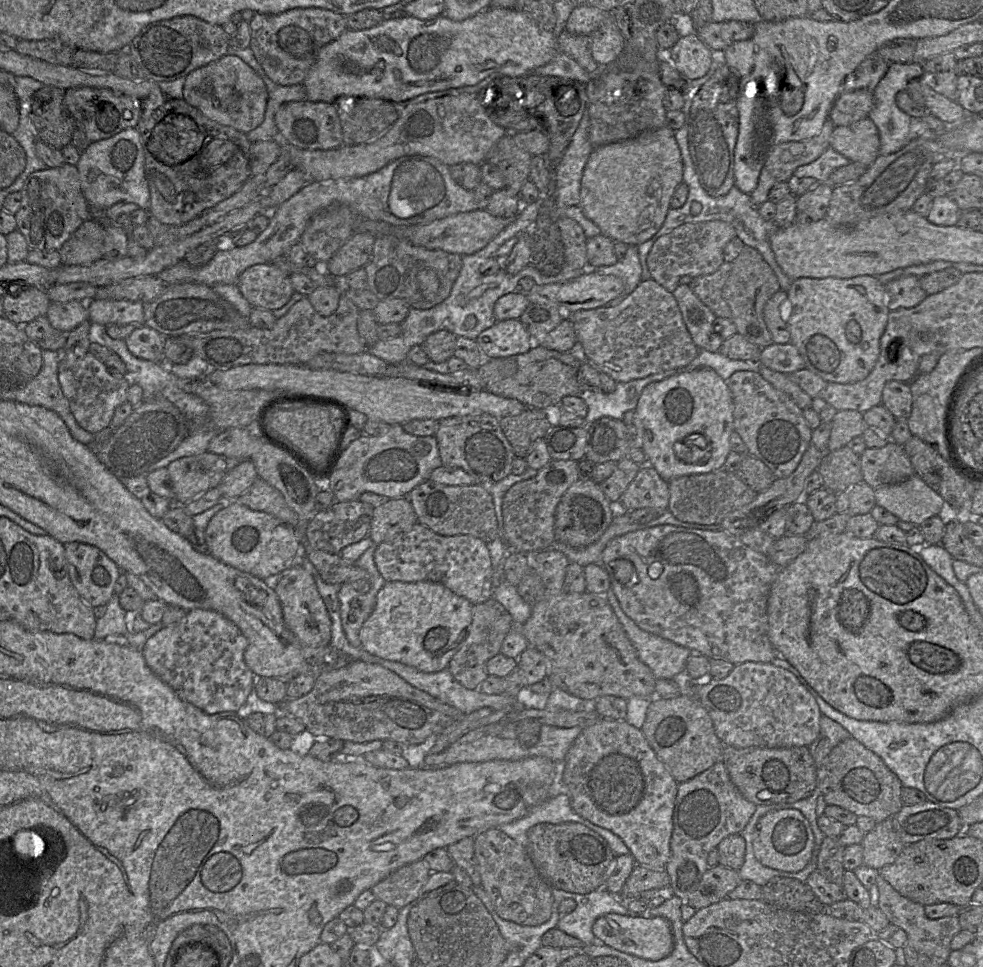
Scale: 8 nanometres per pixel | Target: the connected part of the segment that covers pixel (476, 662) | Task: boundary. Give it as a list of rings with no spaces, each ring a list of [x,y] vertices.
[[[490,598],[473,605],[467,636],[447,665],[455,680],[468,689],[478,690],[478,685],[489,676],[486,670],[487,661],[500,653],[502,642],[513,625],[512,616],[495,599]]]

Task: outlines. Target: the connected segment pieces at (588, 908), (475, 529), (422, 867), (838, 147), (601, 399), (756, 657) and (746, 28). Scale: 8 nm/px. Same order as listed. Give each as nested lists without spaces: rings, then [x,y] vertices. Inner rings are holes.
[[[551,887],[556,903],[562,899],[571,898],[576,902],[576,908],[562,916],[557,927],[563,932],[580,939],[584,945],[602,942],[593,933],[594,922],[602,915],[616,913],[627,916],[651,917],[651,908],[642,913],[632,913],[627,910],[617,895],[608,892],[604,887],[588,894],[577,894]]]
[[[427,480],[408,495],[417,522],[442,536],[471,535],[488,543],[498,538],[492,496],[481,485],[444,485]]]
[[[422,858],[395,870],[386,878],[374,885],[371,888],[371,891],[376,899],[382,900],[387,905],[393,905],[400,909],[422,895],[422,887],[428,881],[430,873],[431,870]]]
[[[866,117],[848,126],[835,127],[829,147],[850,162],[859,162],[866,166],[879,155],[879,132],[874,122]]]
[[[670,369],[629,382],[616,382],[616,389],[612,393],[582,392],[580,396],[588,407],[587,415],[584,418],[586,424],[602,417],[622,419],[627,411],[635,410],[646,385],[678,374],[680,371]]]
[[[658,525],[610,540],[602,552],[601,565],[608,573],[610,589],[621,609],[641,629],[688,648],[693,654],[723,659],[734,665],[771,663],[779,656],[768,637],[767,602],[780,568],[738,537],[725,531]],[[615,559],[627,559],[633,564],[633,577],[627,584],[619,583],[613,575],[611,562]]]
[[[742,21],[709,22],[694,32],[713,52],[720,53],[736,41],[749,39],[754,25]]]

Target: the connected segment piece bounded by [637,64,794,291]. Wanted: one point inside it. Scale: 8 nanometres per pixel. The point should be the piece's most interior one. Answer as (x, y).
(736, 208)

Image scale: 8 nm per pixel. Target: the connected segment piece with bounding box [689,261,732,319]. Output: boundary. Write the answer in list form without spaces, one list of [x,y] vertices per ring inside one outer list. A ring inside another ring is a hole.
[[[723,264],[713,273],[698,276],[689,284],[695,295],[713,312],[718,318],[731,319],[732,313],[727,302],[723,298],[722,290],[731,272],[732,264]]]

